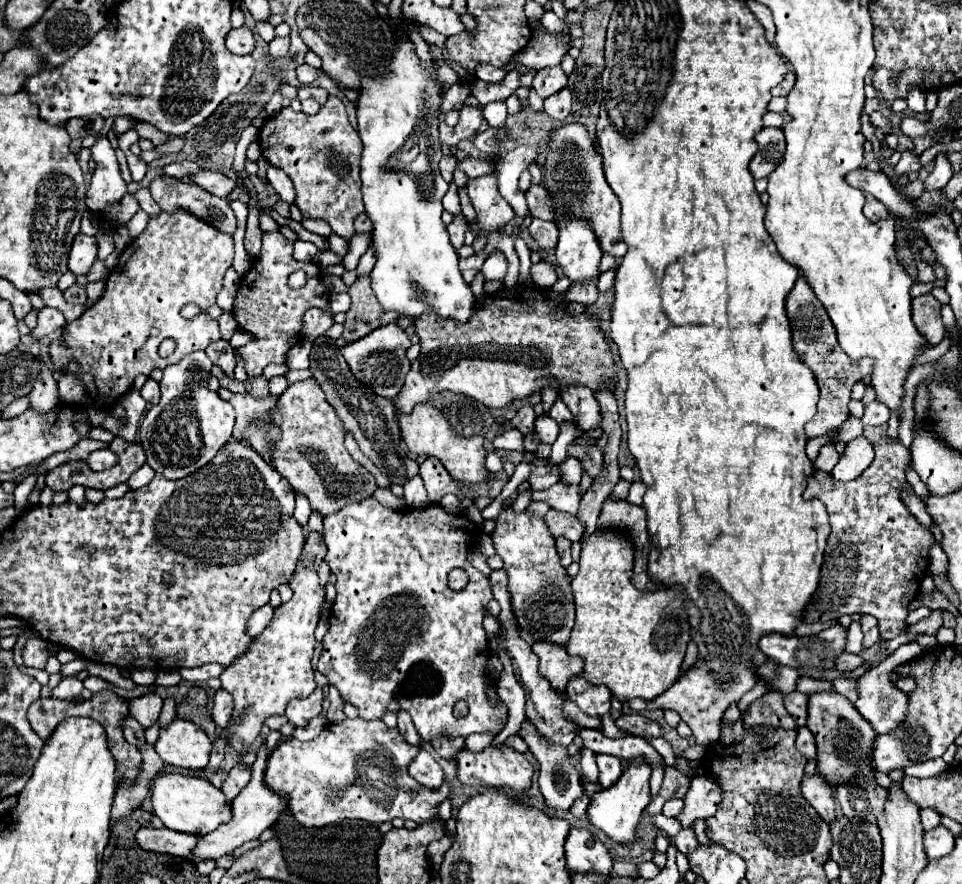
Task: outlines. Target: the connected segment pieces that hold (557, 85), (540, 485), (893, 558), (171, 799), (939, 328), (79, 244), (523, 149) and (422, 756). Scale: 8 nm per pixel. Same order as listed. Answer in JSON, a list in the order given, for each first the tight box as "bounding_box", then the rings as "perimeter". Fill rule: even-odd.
[{"bounding_box":[532,67,568,97],"perimeter":[[[544,67],[538,71],[538,75],[532,81],[532,89],[542,97],[550,97],[554,93],[558,93],[560,89],[566,87],[568,77],[564,75],[564,71],[560,67]]]},{"bounding_box":[528,457,560,489],"perimeter":[[[532,457],[532,471],[528,477],[528,483],[532,489],[548,489],[550,485],[558,483],[560,479],[560,467],[548,463],[548,459],[542,457]]]},{"bounding_box":[804,437,934,639],"perimeter":[[[888,437],[880,439],[874,449],[874,461],[854,481],[836,481],[826,471],[814,471],[808,477],[804,497],[816,497],[824,503],[832,531],[826,539],[820,583],[812,595],[812,603],[804,609],[804,621],[826,623],[842,615],[868,613],[878,619],[880,637],[894,639],[908,629],[904,623],[908,615],[906,607],[920,593],[934,537],[900,501],[900,489],[908,483],[904,477],[910,463],[908,449],[900,441],[888,441]],[[912,587],[916,595],[910,595]]]},{"bounding_box":[150,773,232,835],"perimeter":[[[180,773],[156,775],[150,787],[150,801],[154,805],[154,815],[158,815],[164,827],[190,835],[208,835],[218,825],[224,825],[232,819],[232,809],[226,797],[210,781]]]},{"bounding_box":[912,295,946,347],"perimeter":[[[920,295],[912,299],[912,319],[918,327],[918,331],[928,339],[928,345],[934,347],[946,337],[946,327],[940,319],[940,307],[942,303],[928,295]]]},{"bounding_box":[68,233,98,275],"perimeter":[[[80,233],[74,239],[74,245],[72,245],[70,259],[68,259],[68,269],[74,275],[86,275],[92,269],[96,257],[98,257],[98,241],[96,241],[96,237],[88,237],[88,235]]]},{"bounding_box":[494,145,538,217],"perimeter":[[[520,145],[508,151],[506,155],[498,155],[500,161],[496,163],[496,169],[494,169],[498,177],[498,189],[504,195],[504,199],[512,205],[518,217],[532,215],[526,205],[526,195],[518,187],[518,177],[532,161],[536,161],[536,155],[538,155],[536,147],[530,147],[530,145]]]},{"bounding_box":[408,749,444,789],"perimeter":[[[420,749],[420,753],[416,755],[416,759],[412,761],[412,765],[408,767],[410,777],[414,777],[420,785],[428,787],[428,789],[440,789],[442,781],[444,781],[444,773],[442,767],[434,761],[434,757],[430,753],[426,753],[424,749]]]}]

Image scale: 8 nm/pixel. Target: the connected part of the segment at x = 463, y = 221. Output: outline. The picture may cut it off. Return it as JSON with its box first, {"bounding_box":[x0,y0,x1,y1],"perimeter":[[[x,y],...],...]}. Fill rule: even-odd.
{"bounding_box":[447,215,469,250],"perimeter":[[[463,215],[454,216],[453,221],[447,226],[450,241],[456,250],[464,245],[464,236],[468,229],[469,222]]]}

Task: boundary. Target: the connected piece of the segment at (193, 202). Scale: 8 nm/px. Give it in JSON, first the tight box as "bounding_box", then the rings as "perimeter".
{"bounding_box":[150,175,236,235],"perimeter":[[[162,175],[150,185],[150,193],[164,213],[176,213],[176,209],[184,209],[222,233],[232,235],[236,231],[236,217],[230,209],[230,201],[204,193],[204,189],[188,179]]]}

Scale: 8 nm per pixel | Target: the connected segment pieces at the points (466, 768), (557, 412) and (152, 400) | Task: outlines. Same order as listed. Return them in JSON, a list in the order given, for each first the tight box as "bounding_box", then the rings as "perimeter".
[{"bounding_box":[454,745,534,793],"perimeter":[[[488,745],[484,751],[478,751],[478,753],[462,749],[454,755],[454,761],[458,767],[458,779],[464,785],[492,785],[498,789],[510,787],[510,789],[522,793],[522,791],[530,789],[532,775],[534,775],[534,769],[532,769],[530,761],[526,759],[526,755],[518,753],[516,749],[512,749],[508,745],[498,745],[498,747]]]},{"bounding_box":[550,397,574,423],"perimeter":[[[558,397],[556,399],[556,403],[552,405],[552,409],[550,409],[550,417],[556,421],[556,423],[574,423],[574,417],[572,417],[572,413],[570,413],[570,409],[566,407],[566,403]]]},{"bounding_box":[140,379,160,405],"perimeter":[[[148,379],[140,391],[140,395],[150,403],[150,405],[156,405],[160,401],[160,387],[154,379]]]}]

